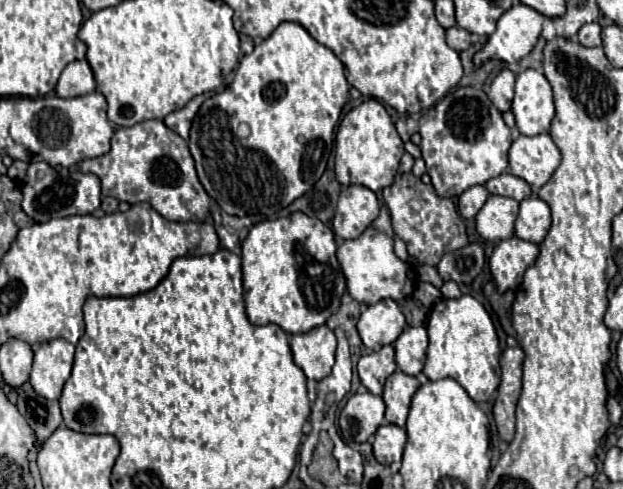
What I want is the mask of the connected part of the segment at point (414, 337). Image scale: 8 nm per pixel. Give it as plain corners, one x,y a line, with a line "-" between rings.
407,326
393,342
393,348
397,366
409,376
419,376
425,362
427,330
423,326

